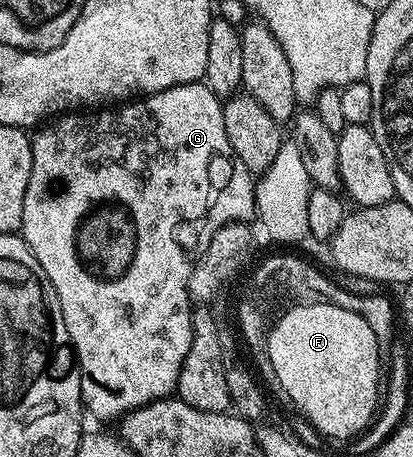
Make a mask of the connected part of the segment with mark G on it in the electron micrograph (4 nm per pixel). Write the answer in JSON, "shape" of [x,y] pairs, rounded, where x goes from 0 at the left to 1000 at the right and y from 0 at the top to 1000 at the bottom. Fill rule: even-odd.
{"shape":[[[487,177],[429,184],[419,193],[400,193],[378,206],[346,210],[276,236],[249,236],[237,245],[162,245],[82,287],[75,330],[80,368],[70,385],[70,411],[61,420],[51,519],[80,551],[80,560],[90,560],[109,604],[138,639],[148,691],[157,700],[157,718],[167,726],[172,761],[182,770],[196,823],[196,867],[208,904],[218,912],[223,906],[230,915],[288,919],[300,906],[317,906],[363,880],[416,869],[433,842],[448,779],[458,770],[472,724],[462,713],[467,646],[458,632],[467,575],[484,556],[501,554],[501,538],[538,495],[550,495],[557,486],[598,486],[622,468],[620,400],[593,359],[574,350],[554,315],[554,298],[545,298],[540,223],[504,193],[499,177]]]}

